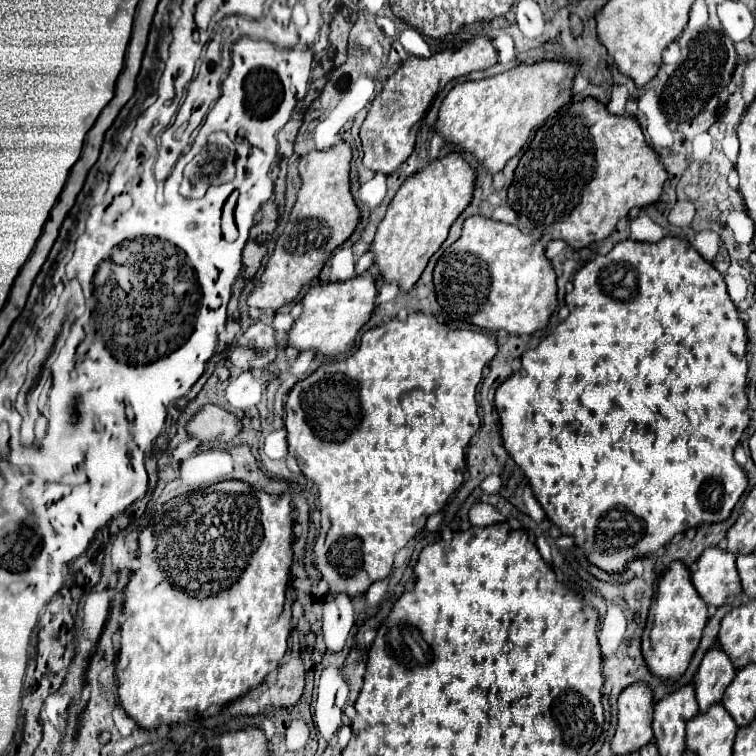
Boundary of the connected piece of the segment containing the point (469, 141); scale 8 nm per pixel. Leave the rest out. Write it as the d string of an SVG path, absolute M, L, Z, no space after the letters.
M543 60L533 66L515 66L491 78L457 84L439 108L435 130L463 152L471 152L491 174L497 174L523 148L533 128L571 102L577 70L579 66L571 62Z

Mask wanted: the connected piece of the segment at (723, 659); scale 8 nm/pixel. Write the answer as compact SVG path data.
M719 646L711 648L705 654L693 680L699 712L707 712L707 708L721 702L721 696L725 688L733 682L733 676L735 676L735 668L727 658L727 654L723 654Z

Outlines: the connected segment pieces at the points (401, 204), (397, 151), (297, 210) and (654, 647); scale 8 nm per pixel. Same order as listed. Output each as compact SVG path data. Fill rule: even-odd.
M451 152L427 164L423 170L415 172L403 182L371 244L379 274L387 282L397 280L403 292L409 292L413 288L413 284L423 274L429 258L445 242L451 224L471 204L475 180L477 174L473 166L459 152Z
M485 34L473 38L471 42L463 44L457 50L443 50L425 60L421 58L405 60L401 68L393 76L389 76L383 90L373 100L373 106L361 126L361 144L365 152L363 164L381 174L395 172L411 156L415 146L415 136L419 130L417 124L425 116L439 88L443 88L447 82L459 76L491 68L493 64L497 64L497 50L493 48L491 38Z
M341 142L329 150L311 150L301 158L299 174L303 184L289 222L275 244L261 280L255 284L253 292L247 298L247 304L251 308L279 310L281 306L291 304L297 298L299 290L321 272L333 250L355 232L361 210L357 208L357 202L351 194L351 156L351 146L347 142Z
M671 562L657 584L655 614L649 640L641 646L641 654L651 674L661 680L677 680L689 666L707 624L707 604L691 584L691 574L683 562Z

